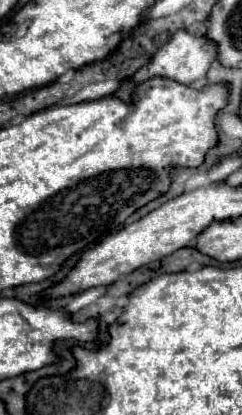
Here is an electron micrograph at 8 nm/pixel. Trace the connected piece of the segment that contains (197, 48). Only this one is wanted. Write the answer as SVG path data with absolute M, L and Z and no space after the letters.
M180 29L180 31L176 31L176 33L172 35L172 39L170 39L162 49L158 49L158 53L154 55L154 59L152 59L146 67L142 67L140 71L136 71L136 75L132 77L130 83L122 85L122 87L114 93L114 97L120 97L120 99L124 99L124 101L130 101L132 89L134 89L138 83L142 83L142 81L146 81L146 79L150 79L150 77L168 77L168 79L174 79L174 81L184 83L184 85L198 85L198 83L202 83L202 81L206 79L208 67L211 66L216 58L216 43L214 43L210 37L206 37L206 35L194 35L194 33L186 31L186 29Z

